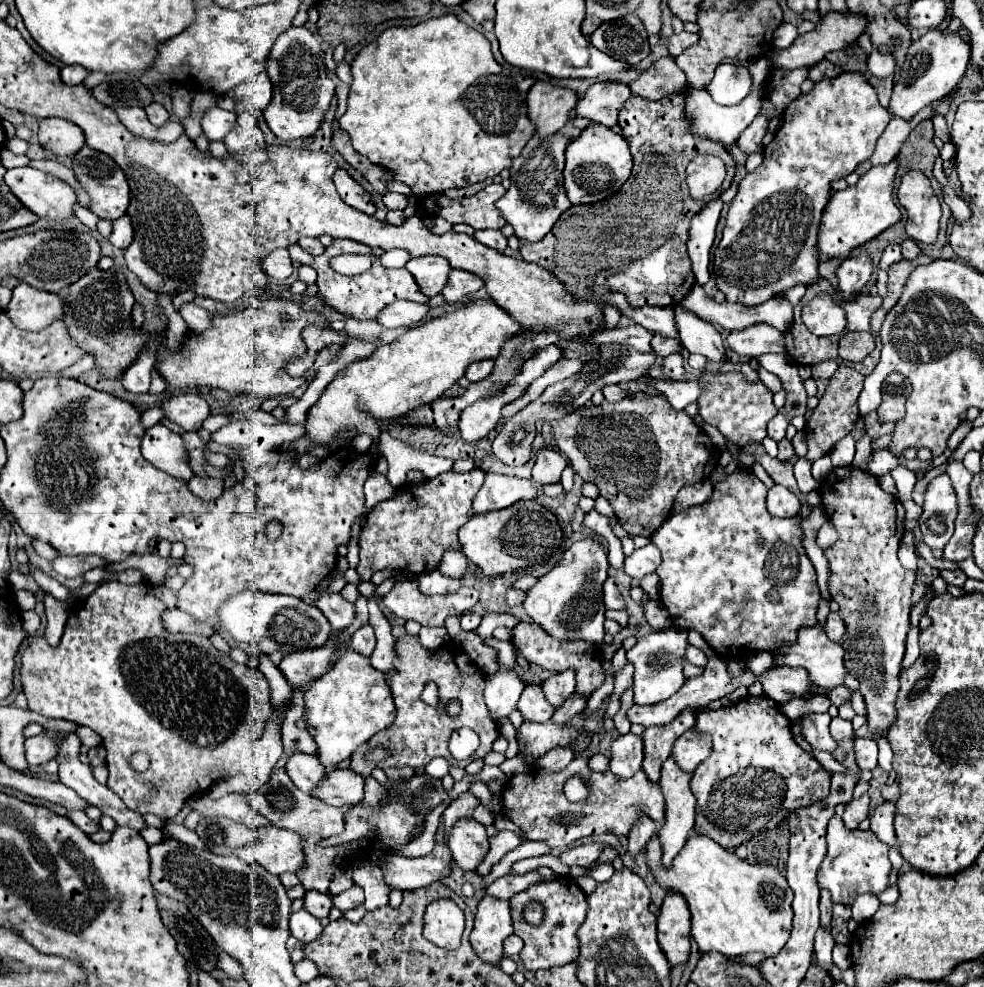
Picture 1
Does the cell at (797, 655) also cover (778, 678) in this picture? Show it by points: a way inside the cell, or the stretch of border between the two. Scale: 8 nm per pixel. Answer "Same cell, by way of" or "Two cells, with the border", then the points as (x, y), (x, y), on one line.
Two cells, with the border (777, 667), (787, 666), (794, 668), (805, 668), (807, 670), (807, 675), (809, 675), (810, 677), (811, 683), (814, 683), (816, 686)

